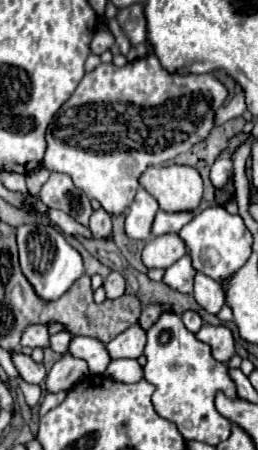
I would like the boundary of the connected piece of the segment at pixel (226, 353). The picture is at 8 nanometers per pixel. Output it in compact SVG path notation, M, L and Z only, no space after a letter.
M203 324L203 328L195 334L201 342L209 344L213 350L213 356L221 362L229 362L231 356L235 356L235 338L233 332L227 326L211 326Z

